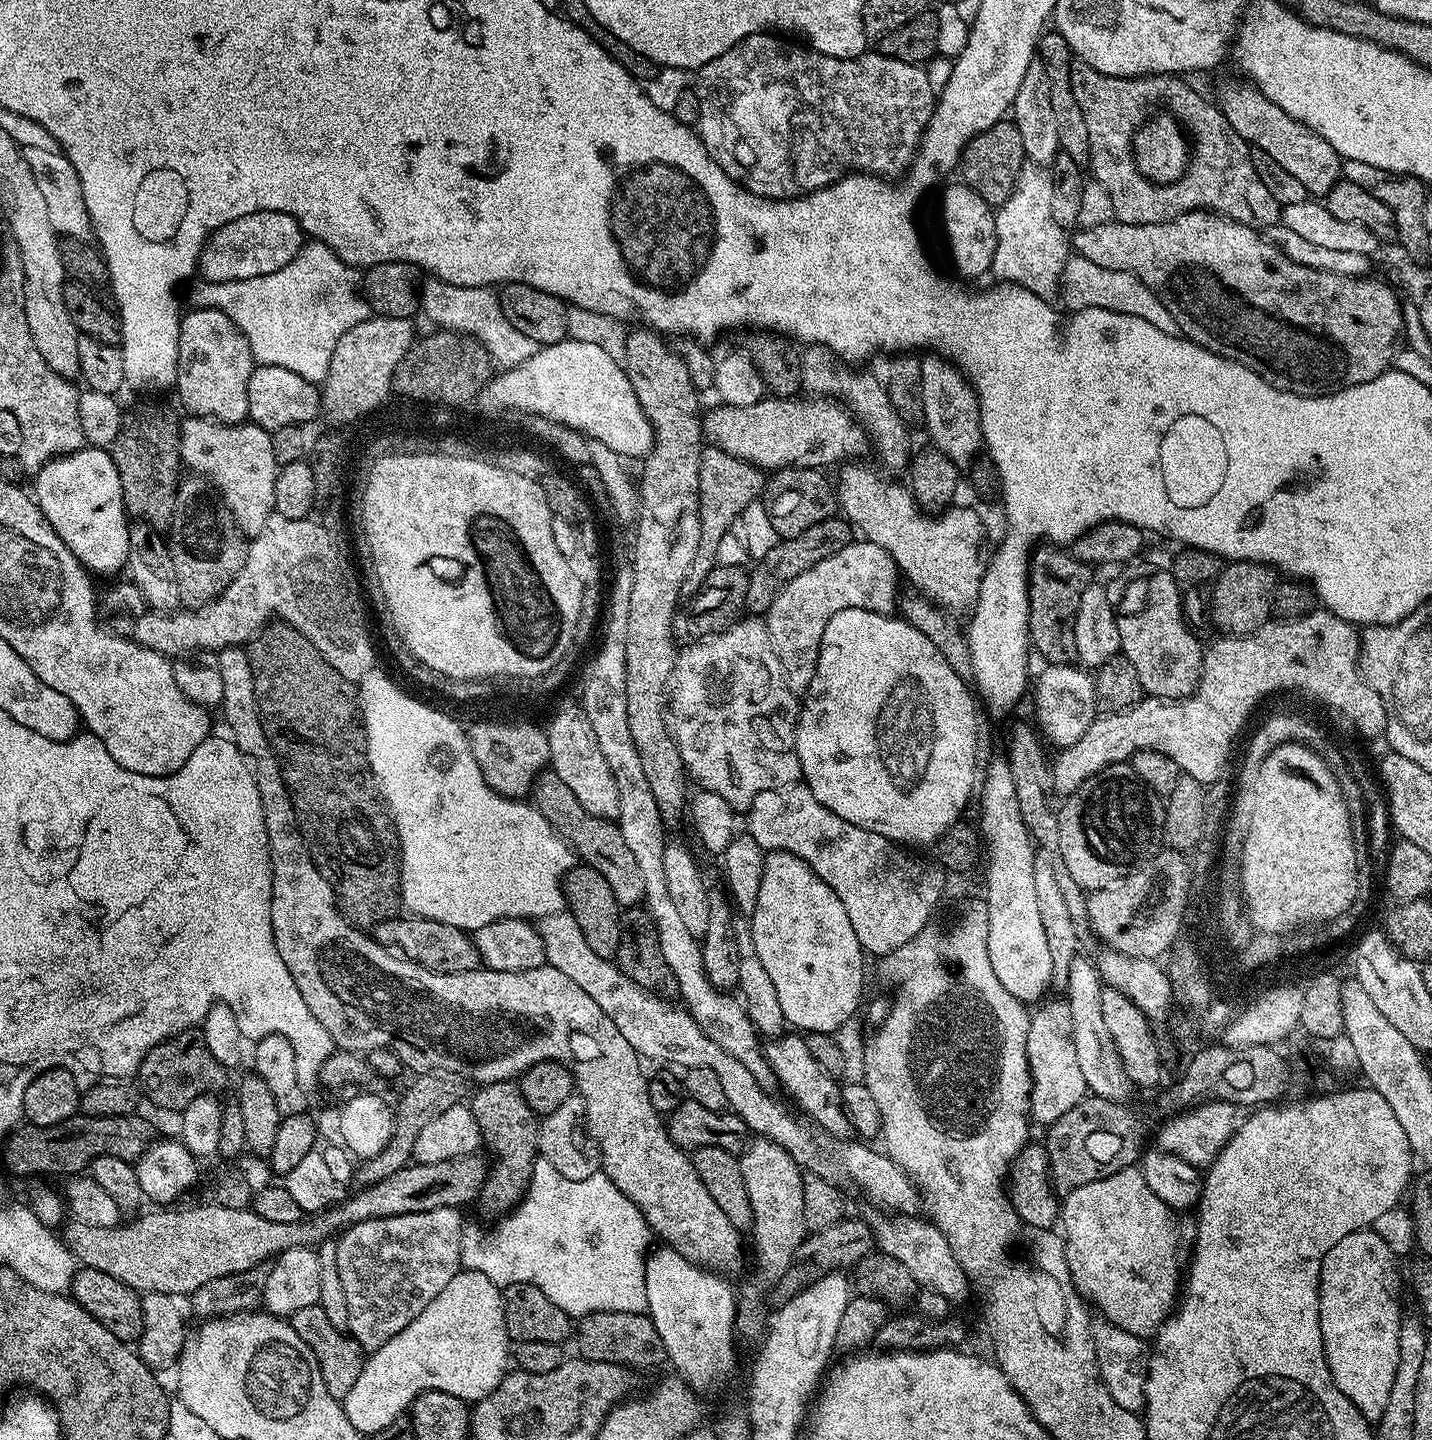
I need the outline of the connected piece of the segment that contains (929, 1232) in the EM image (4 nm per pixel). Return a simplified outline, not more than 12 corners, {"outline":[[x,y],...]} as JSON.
{"outline":[[875,1221],[876,1248],[921,1289],[966,1299],[968,1275],[931,1222]]}

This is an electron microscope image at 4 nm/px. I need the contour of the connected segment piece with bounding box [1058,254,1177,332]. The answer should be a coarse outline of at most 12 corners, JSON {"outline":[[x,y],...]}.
{"outline":[[1075,254],[1058,296],[1087,308],[1142,318],[1177,331],[1170,310],[1138,277]]}

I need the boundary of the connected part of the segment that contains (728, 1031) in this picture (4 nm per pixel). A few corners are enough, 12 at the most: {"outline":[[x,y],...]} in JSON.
{"outline":[[611,633],[580,706],[618,786],[616,823],[694,1022],[763,1088],[762,1040],[703,968],[662,874],[666,826],[626,716],[625,638]]}

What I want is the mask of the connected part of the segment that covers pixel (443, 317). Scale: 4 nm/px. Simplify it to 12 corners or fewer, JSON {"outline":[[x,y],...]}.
{"outline":[[428,278],[420,312],[435,327],[473,336],[514,368],[537,344],[502,314],[492,288]]}

